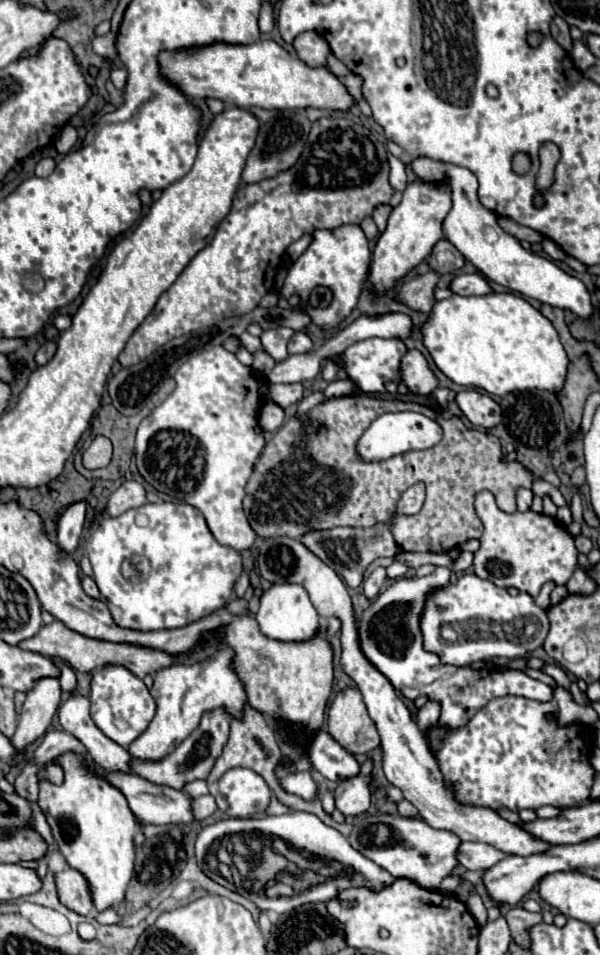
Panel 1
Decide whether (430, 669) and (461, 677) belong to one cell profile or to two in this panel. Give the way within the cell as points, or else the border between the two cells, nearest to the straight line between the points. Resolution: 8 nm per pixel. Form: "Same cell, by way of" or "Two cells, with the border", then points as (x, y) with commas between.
Same cell, by way of (446, 678)

